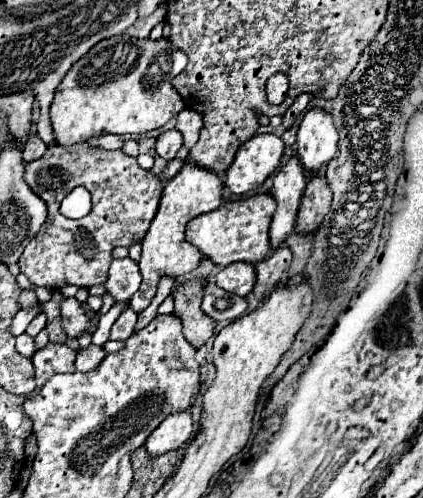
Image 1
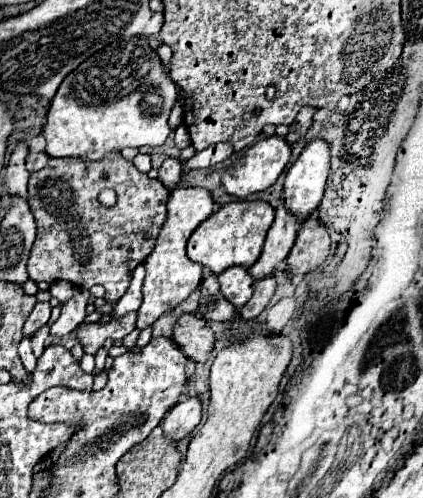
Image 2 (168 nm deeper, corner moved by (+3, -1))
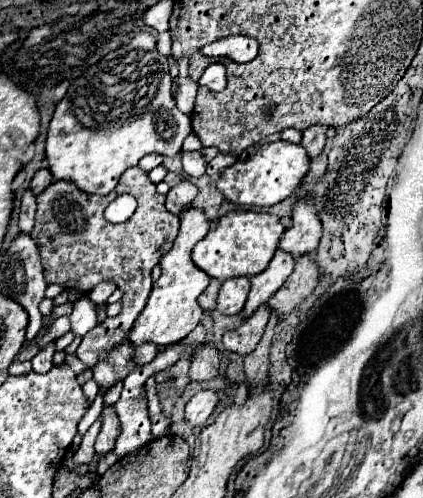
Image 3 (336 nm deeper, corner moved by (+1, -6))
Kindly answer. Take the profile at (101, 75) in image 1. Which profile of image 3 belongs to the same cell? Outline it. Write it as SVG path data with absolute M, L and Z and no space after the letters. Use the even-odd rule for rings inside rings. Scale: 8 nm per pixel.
M138 32L70 84L50 122L46 160L50 162L54 180L70 180L82 192L106 196L116 188L120 174L138 166L140 158L146 154L156 152L162 156L176 156L188 134L192 134L192 116L180 112L174 104L168 58L156 50L156 36L152 32Z

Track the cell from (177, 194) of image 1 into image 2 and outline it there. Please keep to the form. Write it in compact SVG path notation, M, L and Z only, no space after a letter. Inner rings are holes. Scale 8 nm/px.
M178 187L170 191L168 197L168 215L166 215L166 225L162 225L156 245L152 253L146 257L146 279L142 285L142 305L138 309L138 321L136 327L144 329L152 325L162 313L170 311L176 307L182 299L186 299L192 289L202 281L204 277L204 267L200 263L194 263L186 255L186 241L190 233L214 213L214 199L208 189L204 187Z

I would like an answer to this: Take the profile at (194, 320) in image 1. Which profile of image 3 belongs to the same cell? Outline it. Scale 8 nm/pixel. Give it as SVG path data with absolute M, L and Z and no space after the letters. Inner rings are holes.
M200 346L194 352L192 364L190 364L190 378L196 382L206 382L218 376L218 366L220 366L220 354L214 346Z

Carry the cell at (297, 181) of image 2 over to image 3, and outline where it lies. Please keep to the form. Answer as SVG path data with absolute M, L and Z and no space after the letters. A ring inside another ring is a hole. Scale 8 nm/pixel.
M302 198L292 212L292 226L280 238L278 248L292 254L294 258L304 254L314 254L320 242L322 226L316 216L312 198Z

